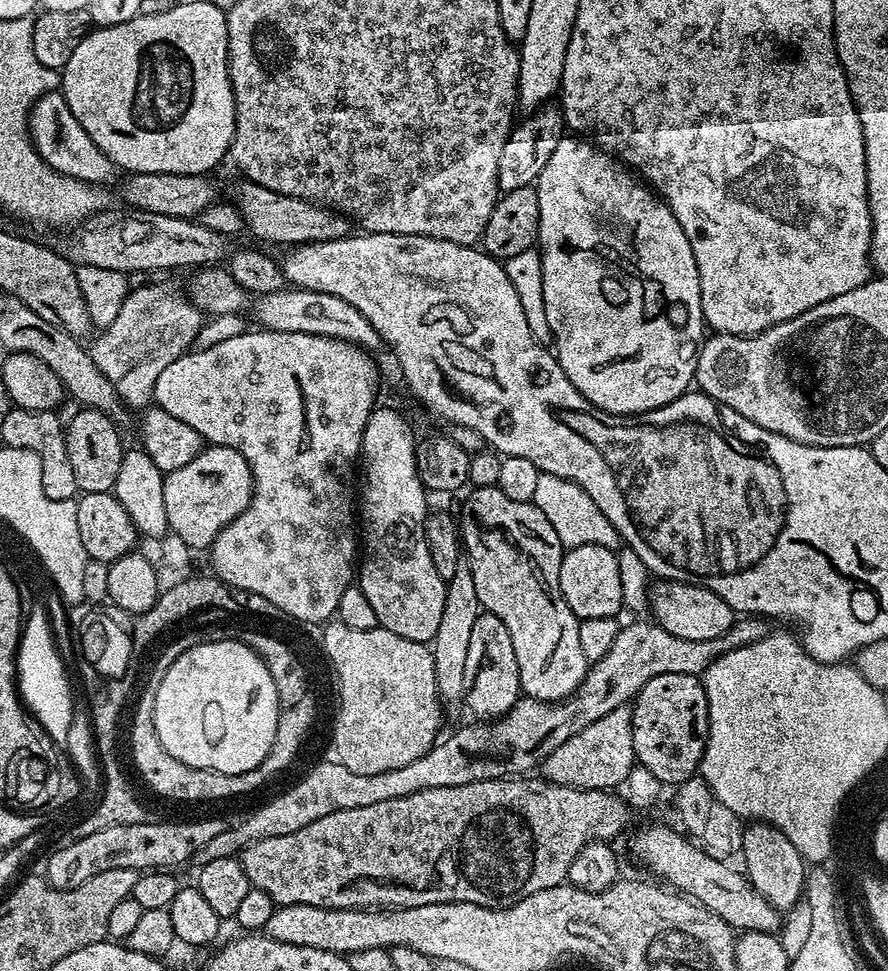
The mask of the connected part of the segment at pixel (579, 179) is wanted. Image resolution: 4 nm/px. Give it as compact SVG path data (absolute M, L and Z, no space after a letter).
M565 134L558 146L554 146L554 154L550 154L550 162L546 162L534 187L538 194L540 211L538 251L542 262L542 298L546 302L546 318L552 331L551 343L556 344L554 355L566 378L570 378L570 382L587 398L592 407L611 412L613 416L634 416L674 402L689 391L693 383L696 375L696 353L706 336L698 266L694 250L686 238L686 230L682 230L678 218L674 218L663 199L651 187L641 183L621 161L597 148L595 144L585 142L572 134Z

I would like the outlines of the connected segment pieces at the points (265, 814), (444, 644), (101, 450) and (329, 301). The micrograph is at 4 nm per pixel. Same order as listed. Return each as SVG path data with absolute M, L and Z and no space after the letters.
M432 747L422 758L415 759L407 766L397 770L382 771L381 774L355 774L337 760L320 762L282 794L270 802L254 809L240 823L235 825L237 843L241 848L248 847L262 838L281 837L304 829L310 822L325 817L326 814L342 809L358 809L372 806L376 802L396 800L422 789L436 789L442 786L468 785L472 781L501 780L500 768L496 766L496 757L469 757L467 752L442 747Z
M466 562L454 570L444 589L442 622L438 622L438 634L431 641L432 656L435 658L436 684L445 699L460 697L466 690L466 654L470 650L470 630L481 614L478 594L474 590L474 574Z
M81 407L68 420L68 429L63 429L67 471L72 474L77 489L85 492L112 492L116 487L118 470L122 464L126 448L120 445L120 436L112 425L113 417L97 408Z
M285 286L277 292L257 295L256 320L269 332L306 332L315 336L330 336L336 340L350 341L359 344L365 350L381 347L380 335L370 322L350 302L342 302L342 298L334 298L334 294L315 292L305 288Z

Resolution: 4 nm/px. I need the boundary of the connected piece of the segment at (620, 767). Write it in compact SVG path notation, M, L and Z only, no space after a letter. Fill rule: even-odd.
M623 706L610 710L602 718L597 720L600 723L602 736L610 738L610 742L622 742L624 748L596 748L592 742L596 742L594 734L596 728L593 725L586 726L581 732L573 731L569 740L564 740L544 760L543 779L551 780L553 784L561 784L567 788L599 788L601 790L616 790L630 774L632 768L637 765L634 754L634 738L632 737L632 710L631 707ZM620 738L620 740L616 740Z

